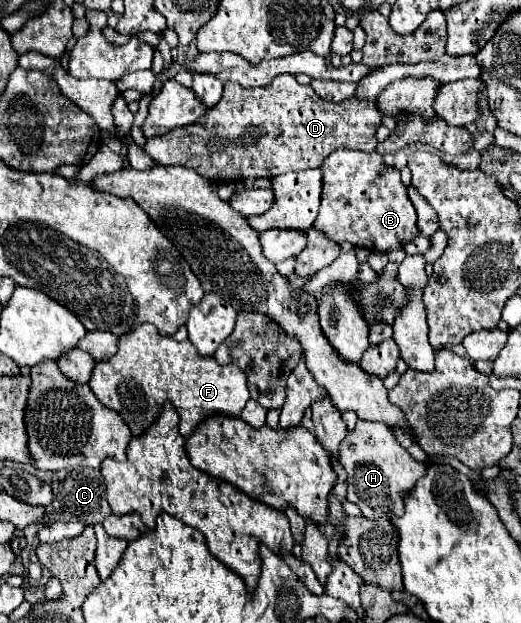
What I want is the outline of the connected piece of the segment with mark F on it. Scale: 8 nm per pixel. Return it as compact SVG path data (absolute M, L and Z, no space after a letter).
M141 324L129 334L123 334L117 352L95 364L89 386L107 408L123 416L133 436L155 422L165 400L171 400L179 412L179 432L185 438L191 436L205 416L219 412L239 416L249 400L247 376L239 366L221 366L213 356L201 356L189 340L177 342L171 336L159 336L153 324Z

